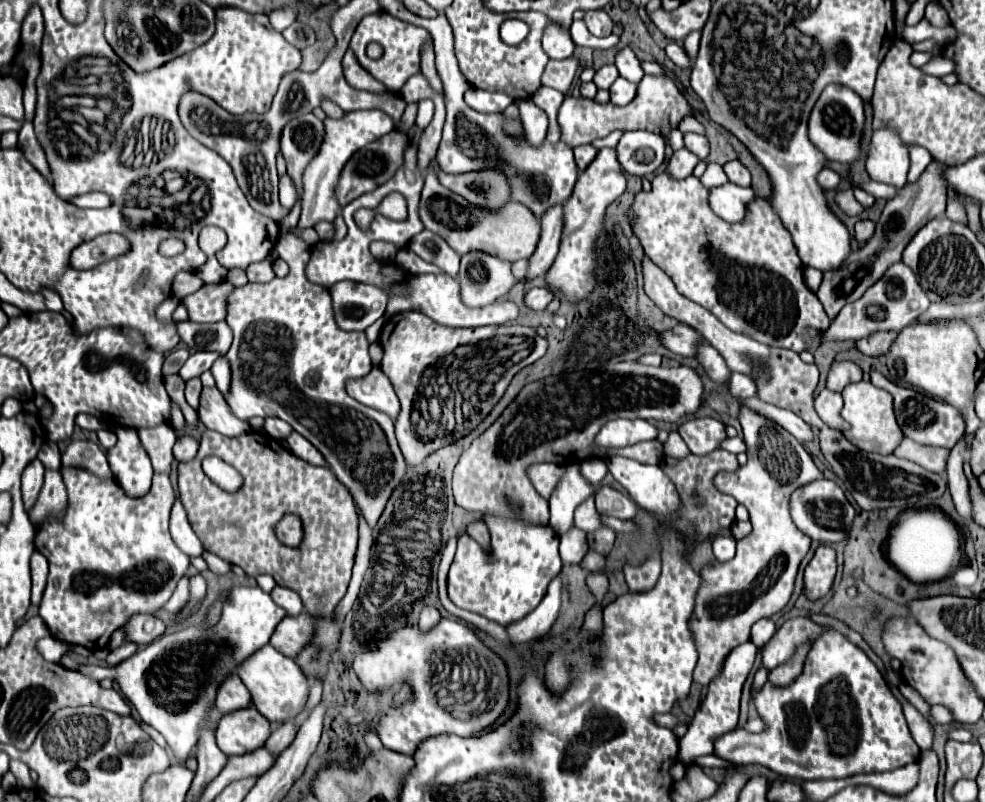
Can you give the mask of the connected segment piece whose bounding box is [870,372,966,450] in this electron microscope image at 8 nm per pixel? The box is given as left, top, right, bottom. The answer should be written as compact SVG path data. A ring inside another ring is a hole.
M872 372L872 384L890 392L892 398L894 398L894 414L896 414L896 420L898 420L898 426L900 430L904 432L906 438L922 444L922 446L942 446L942 448L954 448L954 444L964 436L964 428L966 428L966 422L964 422L964 416L960 414L960 410L956 410L954 406L950 406L948 402L940 402L940 400L934 400L918 390L912 390L912 388L902 388L890 380L886 380L880 372Z

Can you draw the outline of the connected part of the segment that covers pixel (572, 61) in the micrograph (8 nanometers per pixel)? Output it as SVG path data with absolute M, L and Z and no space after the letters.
M574 56L560 60L560 62L550 60L542 74L542 86L550 86L560 92L568 92L576 70L578 70L578 58L574 58Z

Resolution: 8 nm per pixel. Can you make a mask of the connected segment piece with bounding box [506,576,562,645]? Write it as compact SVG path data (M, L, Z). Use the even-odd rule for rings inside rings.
M558 576L548 586L548 592L546 592L544 600L540 602L540 606L537 606L536 609L520 621L506 627L512 644L528 643L543 636L550 630L550 626L556 620L558 610L560 610L560 588L562 588L562 580Z

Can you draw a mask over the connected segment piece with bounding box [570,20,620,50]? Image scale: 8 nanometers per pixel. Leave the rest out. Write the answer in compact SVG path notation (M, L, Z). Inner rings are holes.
M574 20L572 22L570 36L572 36L576 46L588 46L588 48L594 48L594 50L598 50L598 48L612 48L612 46L616 46L620 42L620 38L616 34L610 34L610 36L604 36L604 38L592 36L582 20Z

